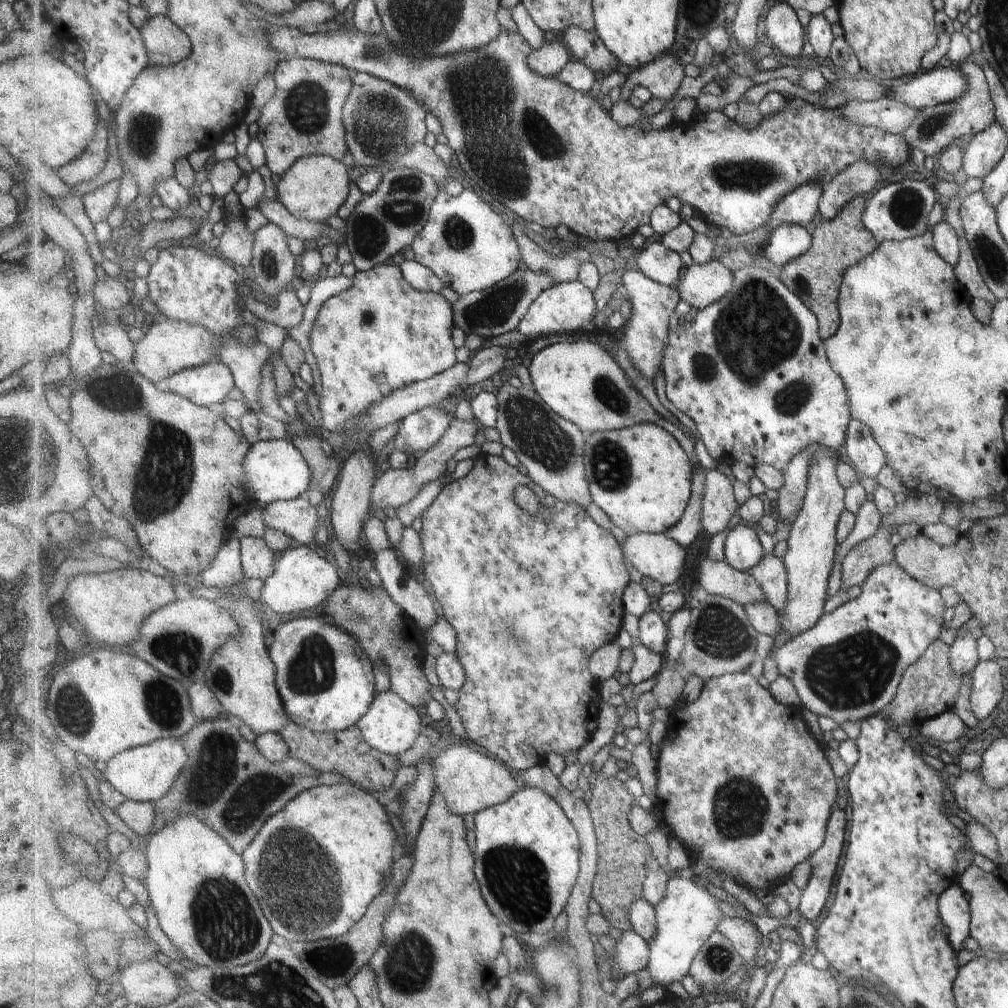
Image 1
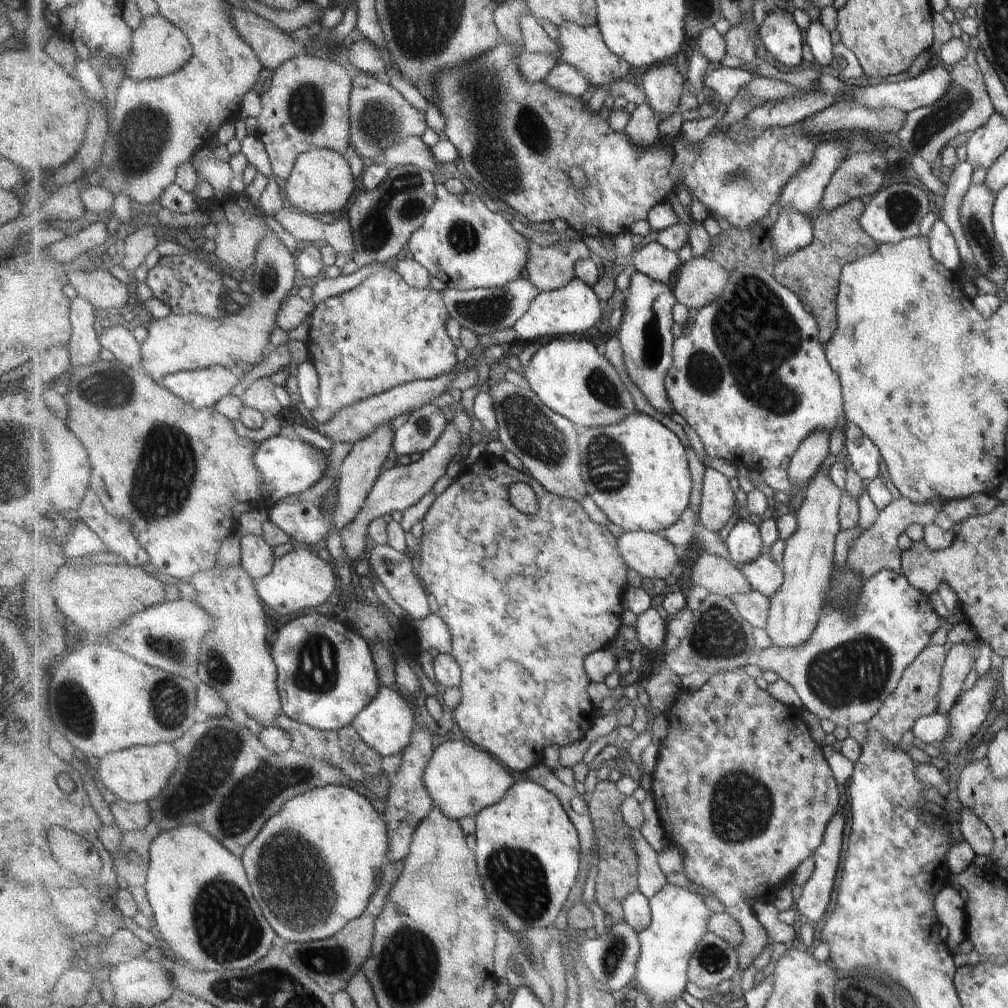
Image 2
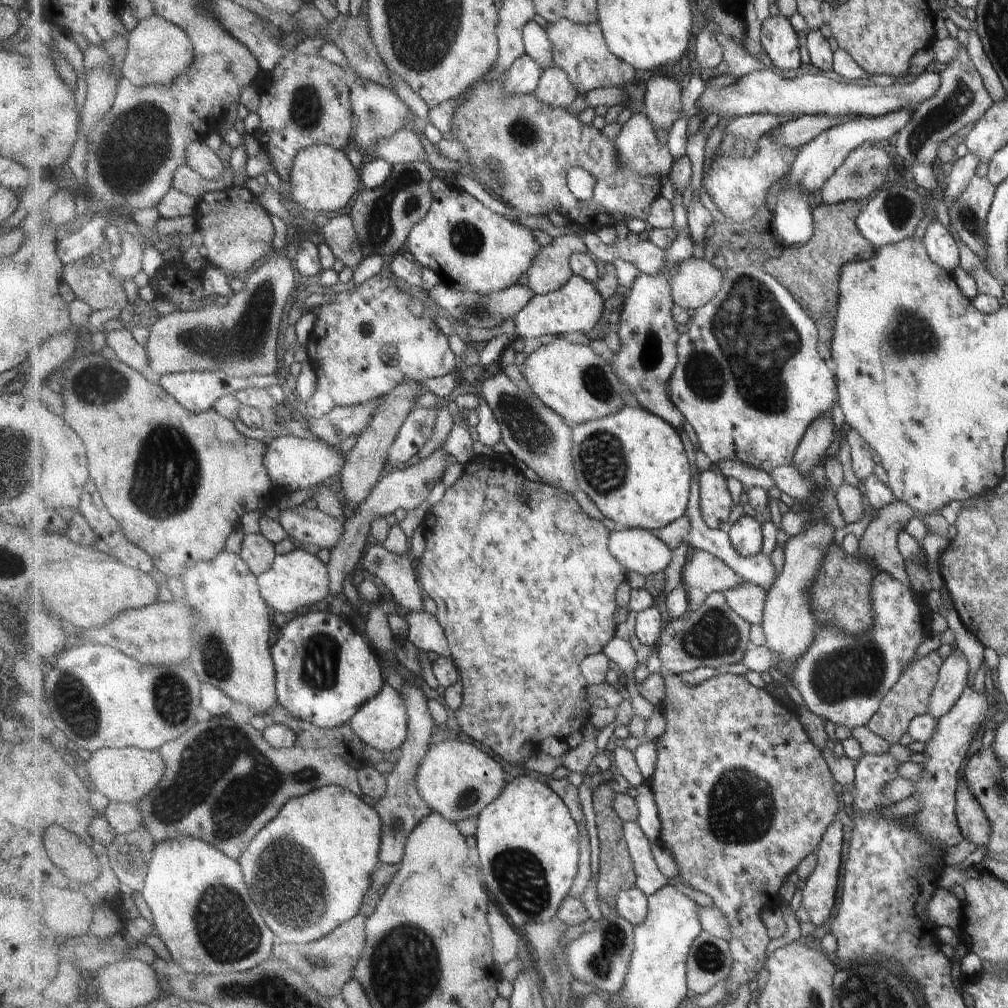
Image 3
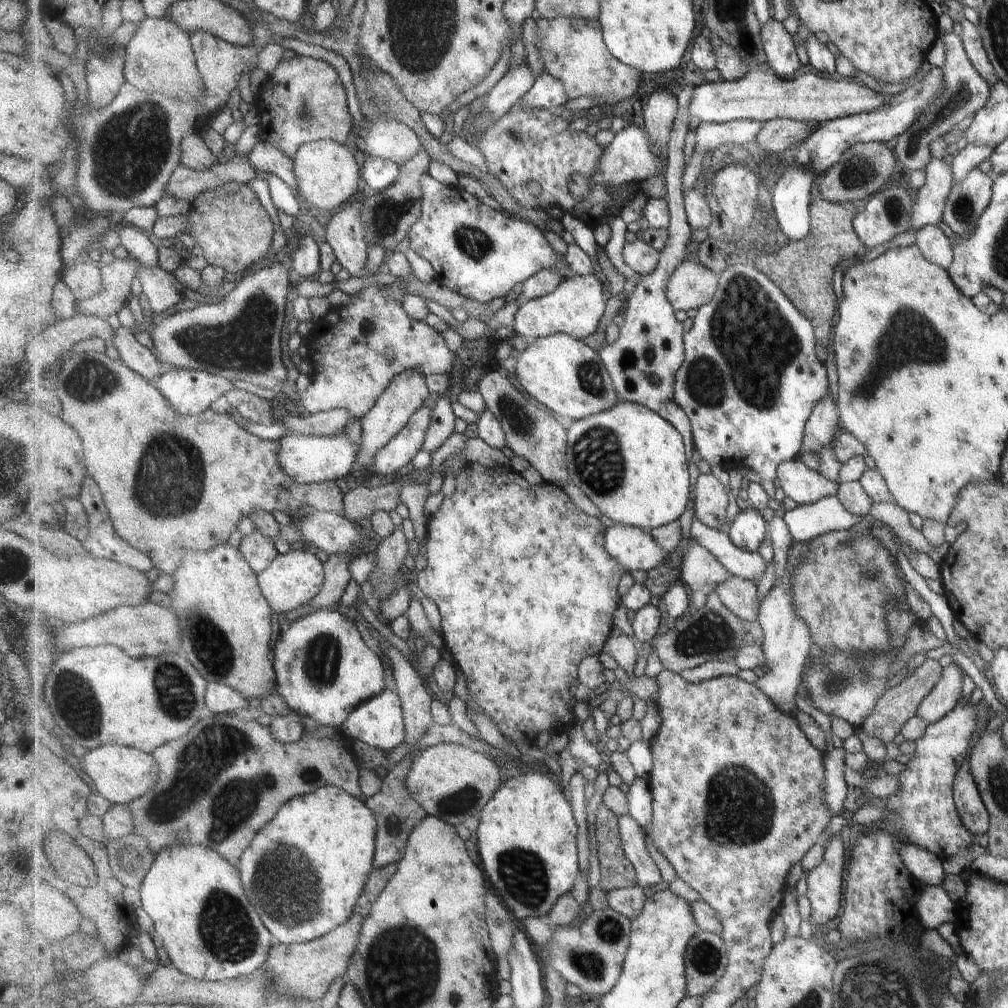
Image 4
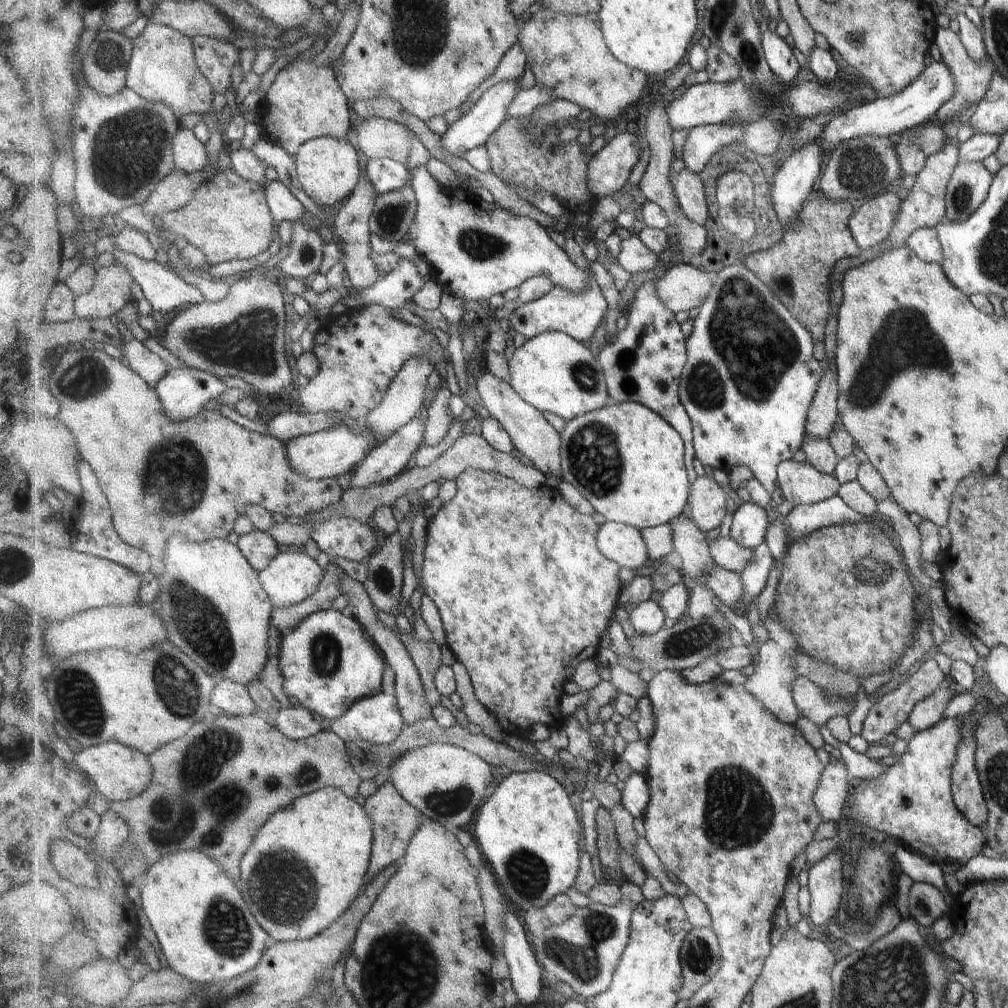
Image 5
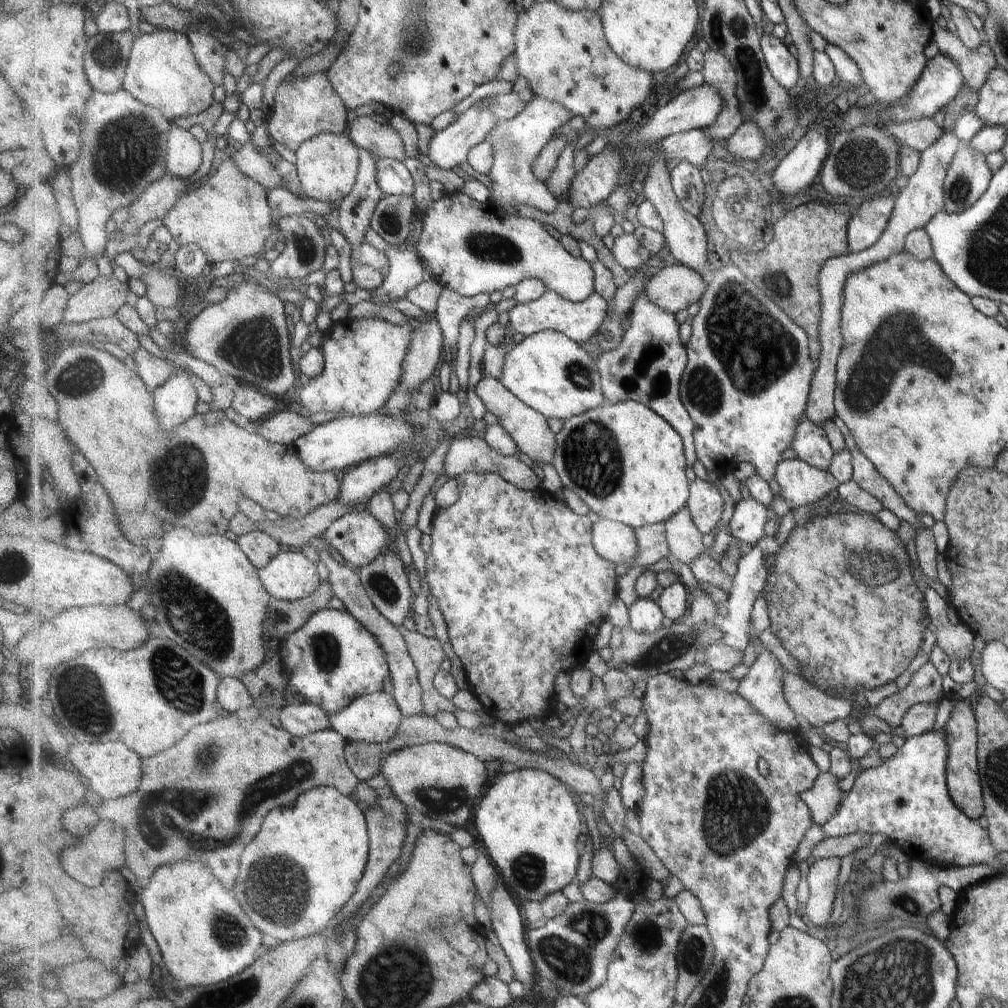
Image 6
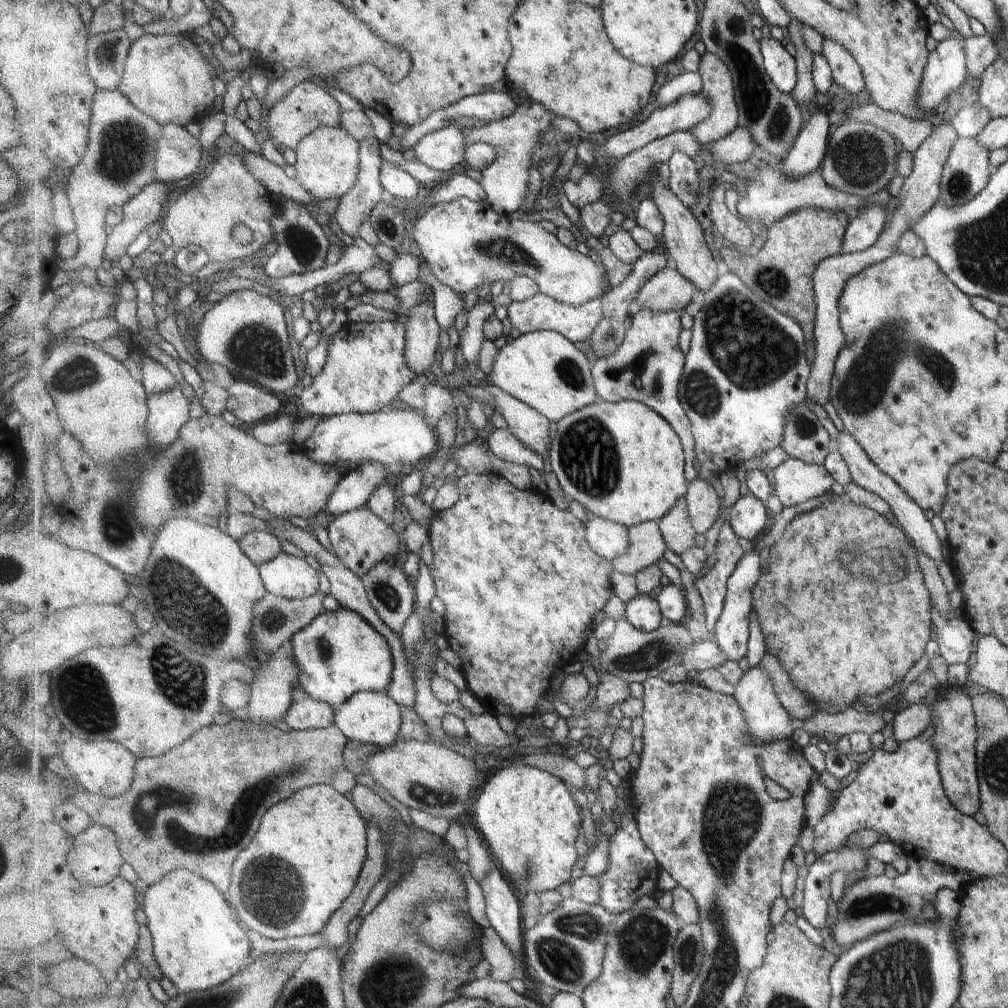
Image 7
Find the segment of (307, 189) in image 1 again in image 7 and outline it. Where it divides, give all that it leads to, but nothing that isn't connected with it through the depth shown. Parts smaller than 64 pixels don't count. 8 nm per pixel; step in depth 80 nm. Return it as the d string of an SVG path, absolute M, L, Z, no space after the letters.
M323 127L306 136L297 147L297 179L318 200L341 198L356 186L360 174L361 143L345 128Z

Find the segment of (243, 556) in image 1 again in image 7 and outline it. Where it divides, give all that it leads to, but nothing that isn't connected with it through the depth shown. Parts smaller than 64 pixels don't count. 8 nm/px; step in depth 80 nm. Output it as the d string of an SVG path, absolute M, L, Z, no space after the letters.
M253 531L239 541L244 553L256 564L262 565L277 558L283 550L281 542L265 531Z

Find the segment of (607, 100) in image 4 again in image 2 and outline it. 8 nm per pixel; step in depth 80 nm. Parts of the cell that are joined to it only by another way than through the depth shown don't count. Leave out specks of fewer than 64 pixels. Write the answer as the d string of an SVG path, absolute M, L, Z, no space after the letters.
M569 21L562 24L557 30L559 36L556 40L560 46L559 62L570 64L574 69L579 70L581 74L585 75L590 85L598 87L615 78L620 80L629 72L631 65L608 47L598 26L585 28Z

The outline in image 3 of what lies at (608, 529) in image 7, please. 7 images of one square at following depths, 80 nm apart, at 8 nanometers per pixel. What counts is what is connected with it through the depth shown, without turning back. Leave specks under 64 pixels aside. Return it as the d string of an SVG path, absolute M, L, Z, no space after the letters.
M625 529L622 531L612 531L609 546L613 556L624 564L627 570L634 570L639 574L649 576L667 570L671 564L671 548L665 541L656 535L654 531L645 529Z

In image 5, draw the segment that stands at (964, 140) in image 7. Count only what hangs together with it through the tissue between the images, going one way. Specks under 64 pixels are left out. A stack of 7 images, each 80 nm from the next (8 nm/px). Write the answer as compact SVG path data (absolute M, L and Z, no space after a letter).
M959 161L944 192L944 221L962 221L985 200L992 174L979 162Z

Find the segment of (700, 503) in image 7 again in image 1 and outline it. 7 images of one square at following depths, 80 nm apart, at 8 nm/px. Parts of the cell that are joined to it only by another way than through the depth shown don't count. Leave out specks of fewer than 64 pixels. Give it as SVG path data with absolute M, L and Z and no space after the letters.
M718 469L707 470L702 518L704 530L710 535L725 532L739 507L731 480Z

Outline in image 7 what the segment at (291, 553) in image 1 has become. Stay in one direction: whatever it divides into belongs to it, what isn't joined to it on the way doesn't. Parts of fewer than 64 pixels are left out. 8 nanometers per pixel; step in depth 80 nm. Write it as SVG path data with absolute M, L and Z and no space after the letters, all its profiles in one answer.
M282 552L271 562L258 565L269 593L302 599L319 592L319 574L304 559Z

